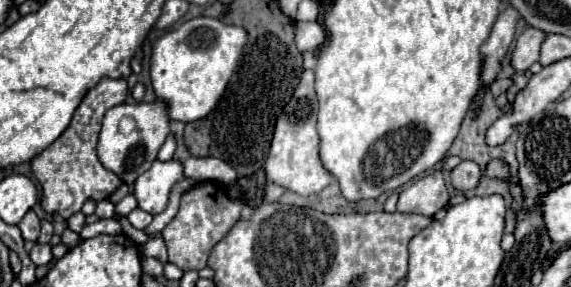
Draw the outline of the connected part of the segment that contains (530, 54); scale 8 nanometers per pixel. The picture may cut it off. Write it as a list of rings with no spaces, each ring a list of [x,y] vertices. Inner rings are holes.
[[[535,27],[525,29],[515,41],[515,49],[511,53],[511,67],[515,71],[527,71],[539,59],[539,47],[543,39],[545,39],[543,31]]]

